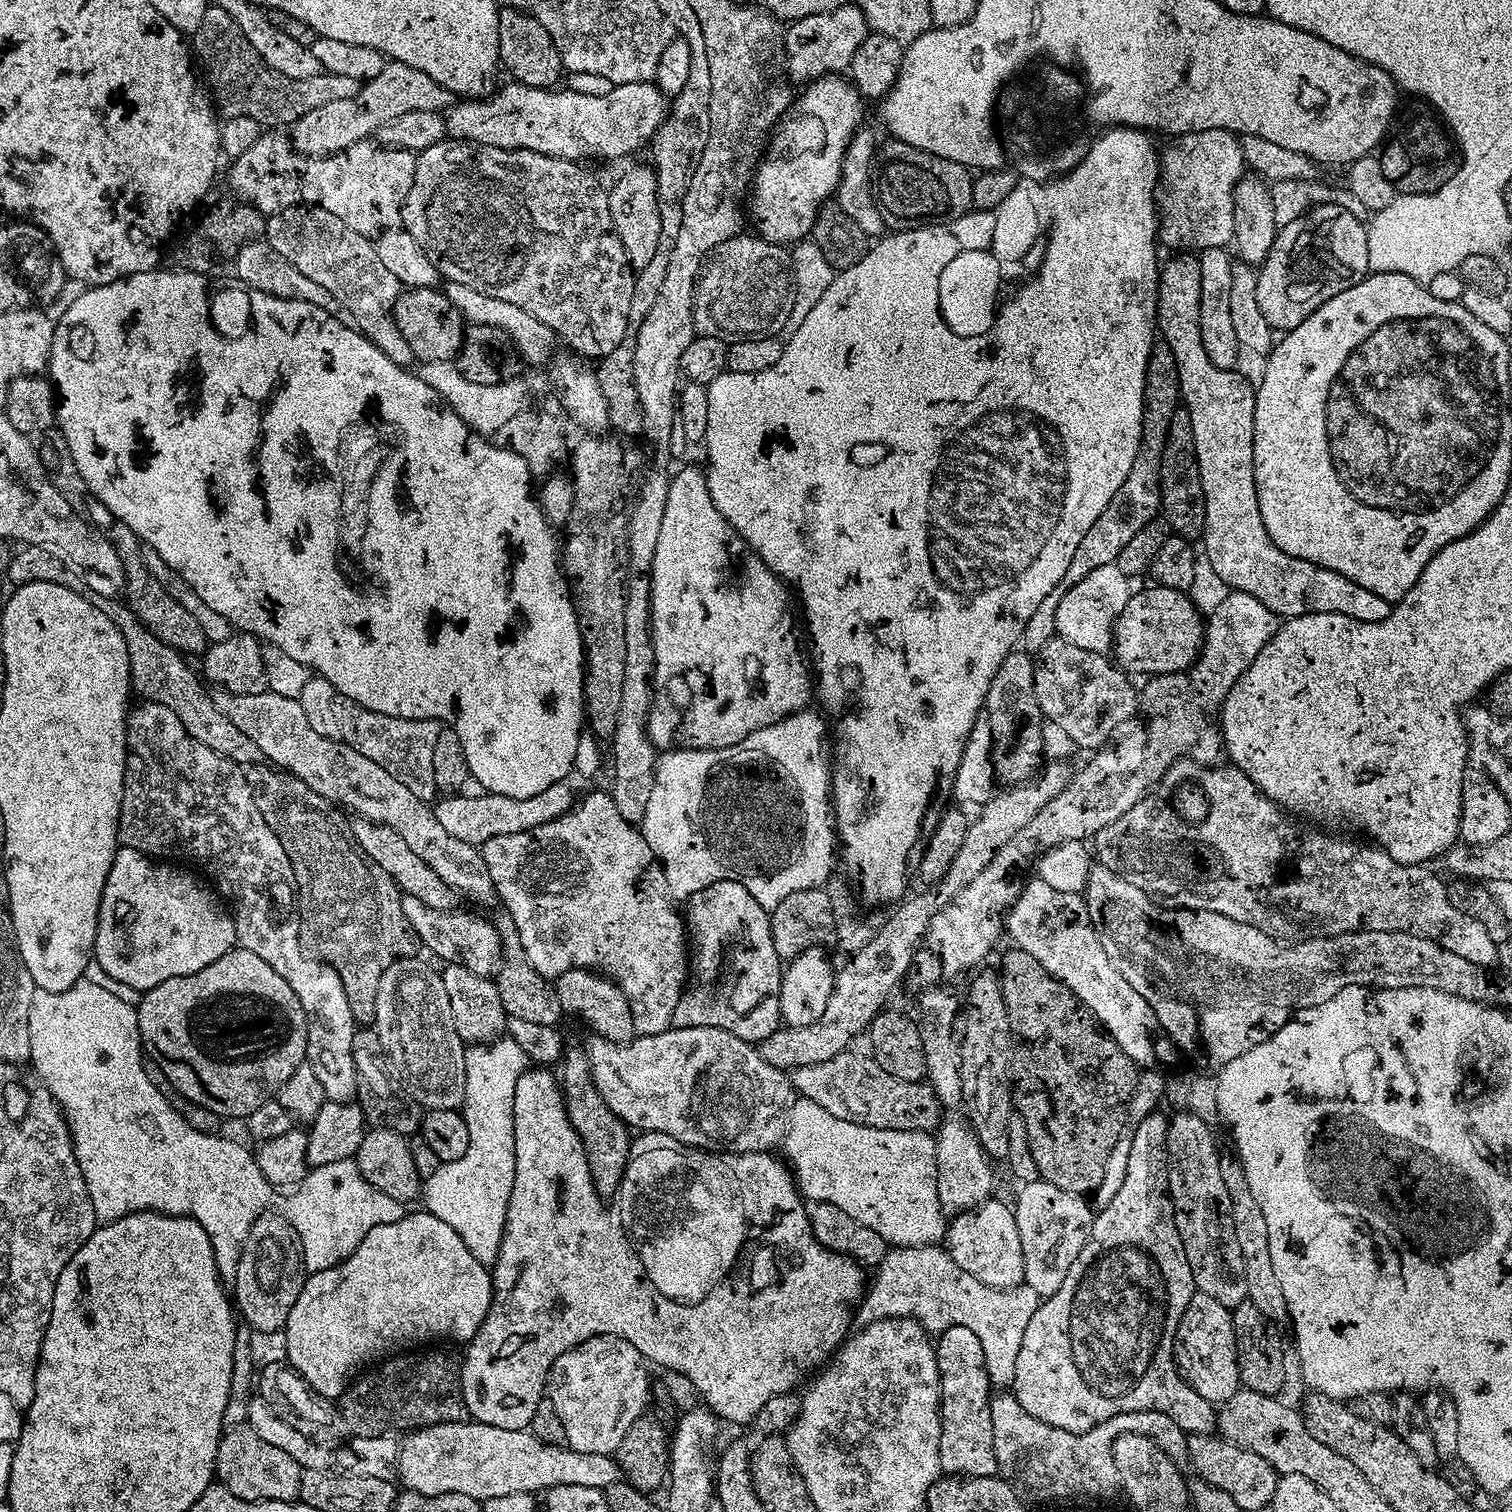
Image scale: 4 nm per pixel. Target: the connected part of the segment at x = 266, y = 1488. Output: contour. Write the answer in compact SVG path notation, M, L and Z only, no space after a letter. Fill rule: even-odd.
M240 1422L237 1428L229 1427L221 1435L216 1455L215 1479L223 1484L230 1494L243 1500L291 1500L300 1495L302 1469L290 1454L277 1450L254 1434L247 1422Z

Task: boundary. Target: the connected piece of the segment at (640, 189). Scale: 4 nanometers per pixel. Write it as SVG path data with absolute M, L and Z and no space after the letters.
M651 167L632 168L620 176L620 181L608 192L608 209L612 219L612 228L620 240L628 263L639 270L657 259L656 247L662 244L660 239L660 211L656 201L656 173Z

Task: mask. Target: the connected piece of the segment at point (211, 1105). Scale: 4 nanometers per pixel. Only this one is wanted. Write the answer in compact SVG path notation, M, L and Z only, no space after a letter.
M239 946L231 948L229 952L222 954L222 958L210 962L210 966L202 966L202 970L194 974L166 978L166 982L158 982L158 986L143 993L139 999L140 1004L135 1005L135 1010L140 1031L140 1047L144 1049L145 1056L154 1058L154 1062L158 1062L166 1078L170 1078L172 1085L182 1094L186 1094L190 1102L198 1102L198 1106L206 1106L206 1110L214 1110L214 1114L218 1114L221 1118L228 1118L228 1116L247 1118L263 1103L275 1098L282 1090L282 1082L286 1082L286 1078L290 1078L290 1074L294 1074L294 1070L298 1070L298 1066L305 1063L309 1023L308 1016L302 1010L302 1002L298 1002L298 994L290 990L290 982L286 982L286 978L282 978L282 974L278 974L278 970L270 966L270 962L262 962L258 954L250 954L250 950L245 948Z

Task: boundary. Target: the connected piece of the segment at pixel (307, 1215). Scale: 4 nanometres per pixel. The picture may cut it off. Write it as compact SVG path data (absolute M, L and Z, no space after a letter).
M353 1159L309 1169L291 1192L282 1216L299 1236L301 1260L310 1274L340 1264L361 1244L362 1238L374 1230L374 1226L398 1222L398 1218L406 1214L405 1205L390 1198L390 1194L382 1194L382 1190L370 1186L362 1178Z

